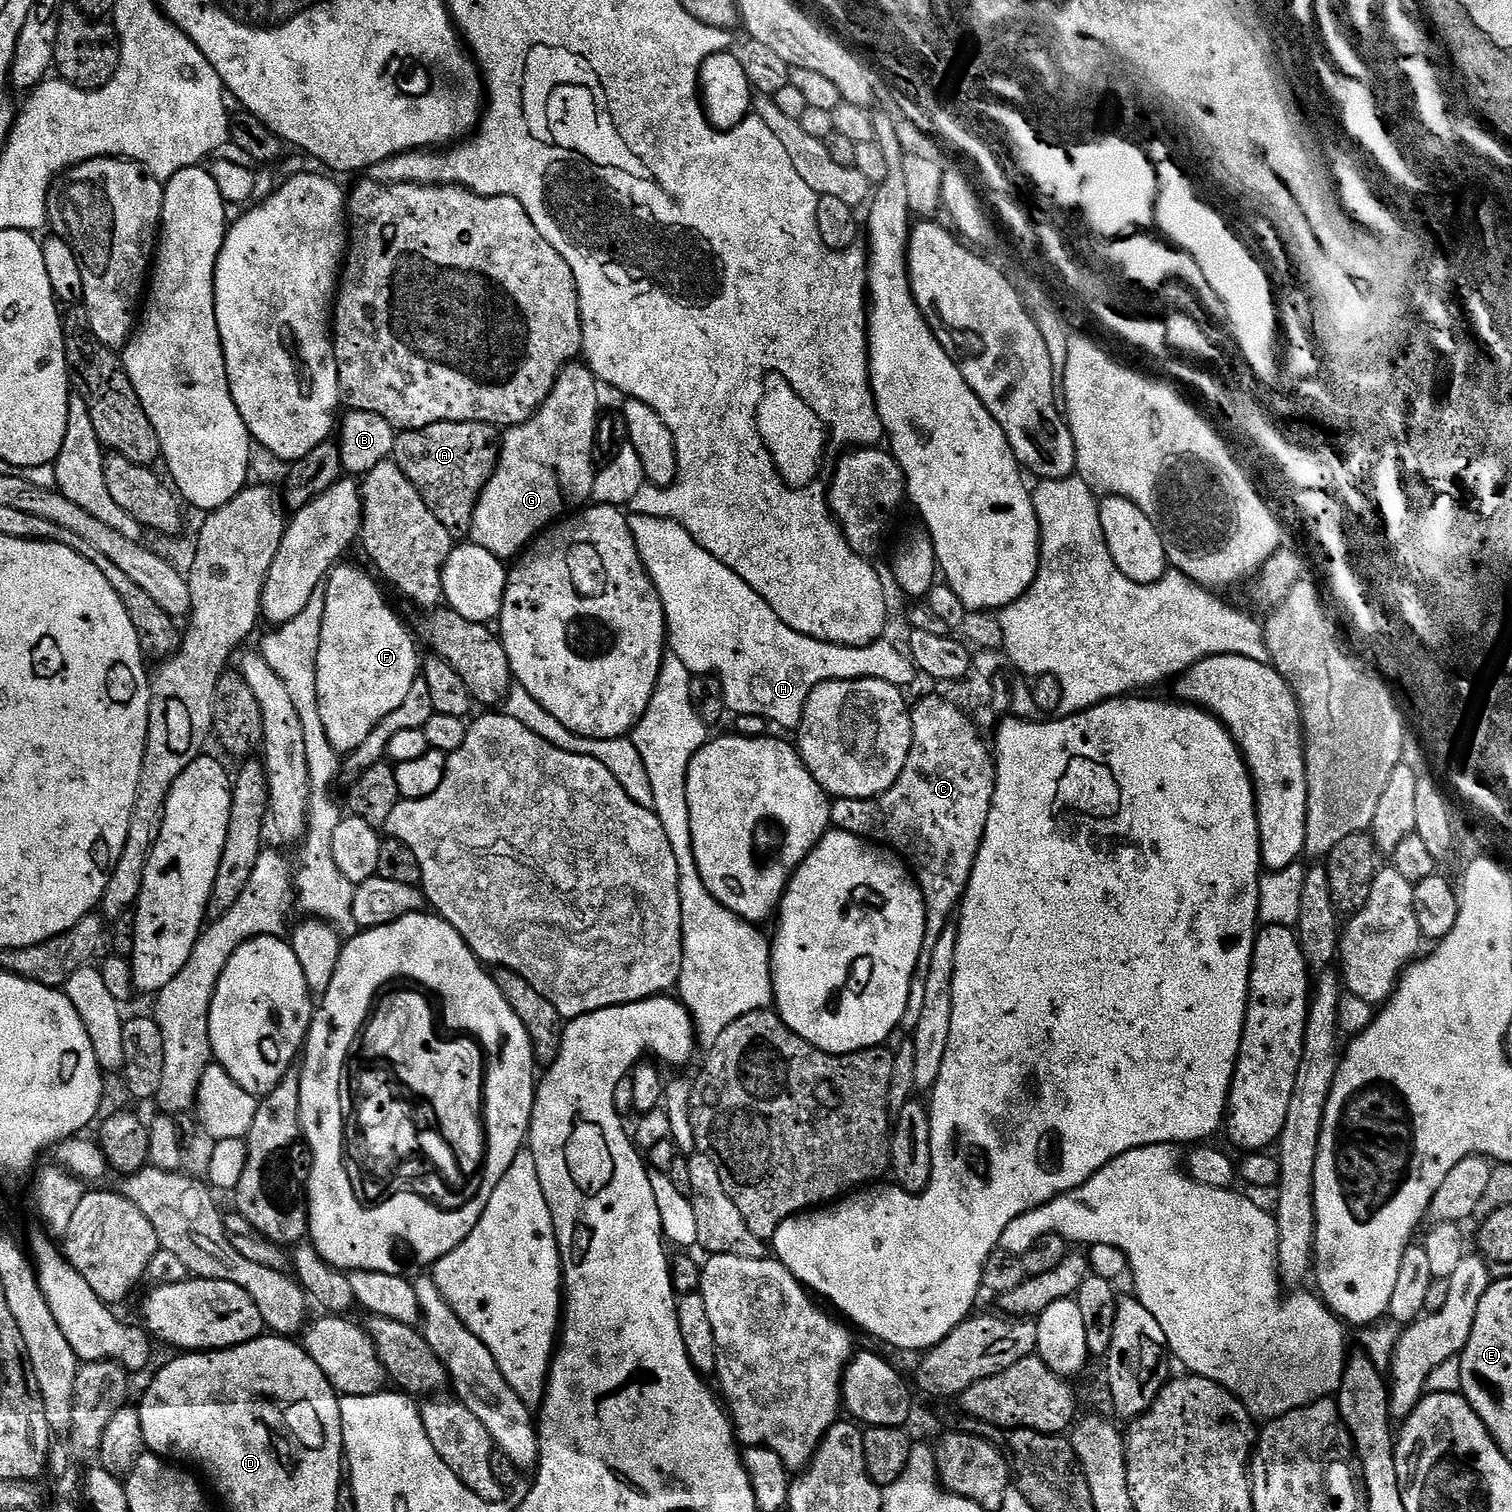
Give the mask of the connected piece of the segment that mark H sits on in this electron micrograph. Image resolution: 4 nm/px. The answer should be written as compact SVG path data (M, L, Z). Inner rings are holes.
M634 515L628 516L628 525L634 534L644 569L662 598L668 623L667 647L678 654L682 662L686 662L689 672L713 672L720 679L720 688L730 711L740 716L761 716L764 720L773 720L784 728L796 730L799 729L808 696L822 682L881 680L904 690L918 677L918 669L912 660L903 651L900 653L888 638L876 638L871 641L873 644L864 642L859 648L851 648L845 644L815 640L786 626L786 622L774 614L770 605L741 576L711 556L684 525L673 520ZM704 620L720 620L720 624L716 624L716 628L704 628Z

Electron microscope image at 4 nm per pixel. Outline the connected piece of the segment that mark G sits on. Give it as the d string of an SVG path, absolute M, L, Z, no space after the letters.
M587 363L566 365L560 371L554 390L550 390L544 405L525 424L516 424L503 433L500 461L476 504L471 543L490 550L490 554L502 561L511 561L519 557L545 529L592 500L592 487L598 471L597 465L592 465L592 451L596 448L596 419L602 416L596 383L597 378Z

